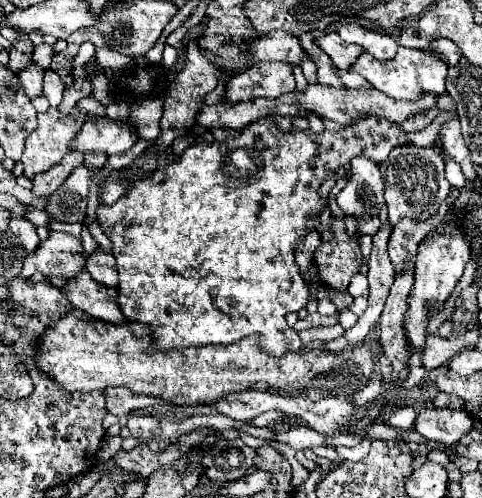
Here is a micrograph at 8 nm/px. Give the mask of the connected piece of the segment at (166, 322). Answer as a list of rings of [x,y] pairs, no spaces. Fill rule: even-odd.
[[[269,116],[269,118],[259,118],[251,124],[247,124],[241,134],[237,134],[225,142],[215,140],[211,144],[201,142],[201,144],[189,146],[179,160],[175,160],[173,164],[167,164],[161,170],[157,170],[155,174],[139,180],[127,198],[121,196],[113,206],[99,206],[97,208],[99,224],[103,226],[105,234],[113,242],[113,256],[117,260],[117,272],[119,272],[119,288],[117,288],[119,290],[119,306],[121,306],[123,314],[131,322],[149,324],[155,348],[189,348],[189,346],[195,348],[195,346],[209,346],[209,344],[229,344],[229,342],[237,342],[239,338],[245,338],[245,336],[261,334],[265,338],[265,340],[261,340],[261,346],[265,352],[271,352],[271,356],[283,356],[285,352],[299,350],[303,344],[301,344],[297,332],[287,326],[285,316],[289,312],[297,312],[309,300],[309,288],[305,288],[301,270],[295,264],[295,250],[297,250],[297,244],[303,244],[305,236],[315,230],[315,220],[319,218],[321,210],[329,206],[329,198],[323,198],[319,194],[321,184],[327,180],[329,174],[339,174],[339,170],[349,168],[349,164],[355,156],[363,154],[369,160],[373,160],[375,164],[381,164],[383,160],[387,160],[387,156],[393,148],[407,146],[407,144],[409,144],[407,132],[401,126],[397,126],[395,122],[389,122],[387,118],[363,116],[363,118],[357,118],[353,124],[347,124],[339,132],[325,130],[323,134],[315,134],[311,130],[307,130],[307,132],[303,132],[303,130],[281,132],[277,128],[277,124],[273,122],[273,118]],[[227,162],[237,162],[235,172],[233,170],[229,172]]]

